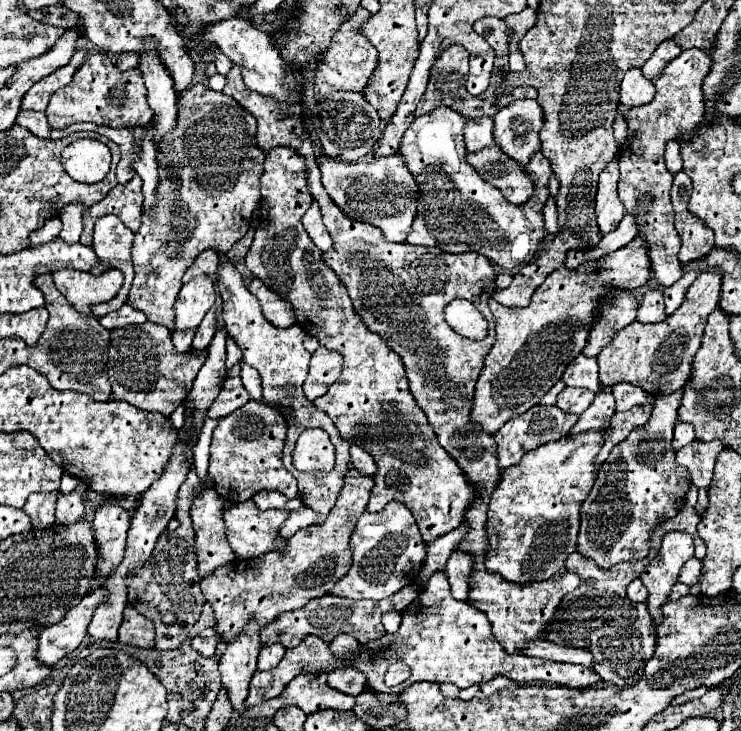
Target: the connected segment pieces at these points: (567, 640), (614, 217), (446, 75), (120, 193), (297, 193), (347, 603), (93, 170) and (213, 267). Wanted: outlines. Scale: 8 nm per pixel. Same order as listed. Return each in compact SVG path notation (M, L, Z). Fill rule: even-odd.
M686 505L674 519L668 519L658 525L658 529L652 533L652 551L650 557L642 561L626 561L620 565L614 565L608 571L602 571L592 563L592 559L580 555L574 551L566 559L566 569L576 573L580 577L580 587L572 593L568 593L560 601L560 607L556 609L556 615L552 617L552 625L548 625L548 631L544 631L544 639L550 643L556 643L560 647L576 647L592 651L594 665L592 669L606 681L616 687L628 687L634 685L640 679L640 663L646 663L654 653L656 637L652 637L652 617L648 615L648 607L644 603L632 603L626 597L626 587L630 581L638 579L644 571L644 567L658 555L662 535L670 531L682 531L692 535L694 547L696 547L696 559L702 561L706 555L704 541L700 539L696 525L700 521L700 515L694 507Z
M616 159L608 163L608 167L600 173L598 179L598 193L596 193L596 221L600 235L606 235L618 227L618 223L624 219L626 211L622 201L618 199L618 167Z
M452 45L448 49L444 49L438 59L432 63L432 71L430 71L430 81L428 81L428 87L426 87L426 93L422 95L420 103L418 103L418 109L416 109L416 117L432 111L434 107L438 105L448 105L450 109L462 113L464 117L468 119L476 119L476 117L494 117L502 107L510 105L510 101L516 101L516 99L536 99L536 91L532 87L522 87L522 89L512 89L500 97L494 97L488 101L486 95L480 95L480 97L474 97L466 91L466 77L468 77L468 53L462 45Z
M134 175L128 183L116 185L100 203L88 207L82 215L84 219L84 231L80 237L80 243L92 245L92 233L94 233L94 223L102 215L116 215L124 225L128 225L132 231L140 229L140 215L142 215L142 183L140 177Z
M276 147L266 153L264 173L260 177L260 225L244 265L274 293L294 305L298 323L300 327L304 325L306 333L314 333L322 347L336 349L344 355L340 381L324 397L318 397L314 405L334 421L346 441L362 445L376 459L376 487L370 493L366 509L378 513L390 501L404 503L412 511L424 543L432 543L438 535L446 535L462 525L464 511L476 497L476 491L458 463L440 447L424 411L412 399L400 357L380 335L364 327L346 287L326 267L322 251L302 227L300 219L314 201L306 175L304 157L296 149Z
M408 585L404 589L400 589L396 595L384 599L384 601L354 601L354 599L344 599L344 597L336 597L336 595L322 595L312 599L312 603L308 603L308 607L300 607L300 611L288 611L280 617L276 617L272 623L268 623L268 627L260 629L260 643L262 645L272 645L272 643L282 643L286 649L298 647L298 641L302 641L308 635L316 635L320 639L324 639L326 643L330 643L336 635L340 633L348 633L348 635L360 635L362 633L362 643L368 643L372 639L380 639L380 635L384 635L384 627L382 627L382 615L388 611L404 611L418 595L418 585Z
M78 139L62 151L62 165L74 181L98 183L108 173L110 149L96 139Z
M212 249L202 251L202 253L194 259L192 267L186 271L184 283L188 283L192 277L202 275L202 273L204 273L204 275L214 275L214 273L218 271L218 265L220 265L220 255L218 255L218 251L212 251Z

